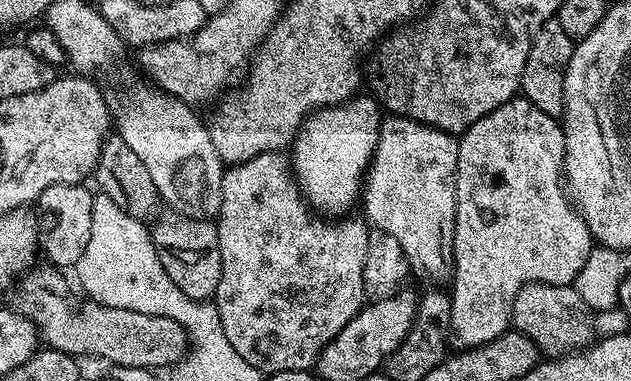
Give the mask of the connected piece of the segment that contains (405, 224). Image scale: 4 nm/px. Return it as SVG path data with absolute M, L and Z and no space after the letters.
M390 116L382 120L379 143L373 152L373 161L363 186L364 220L373 229L382 229L387 231L387 235L392 235L399 247L403 247L403 255L409 260L410 270L421 277L430 277L433 283L448 282L453 275L457 142L458 138L452 133L433 129L410 117Z

